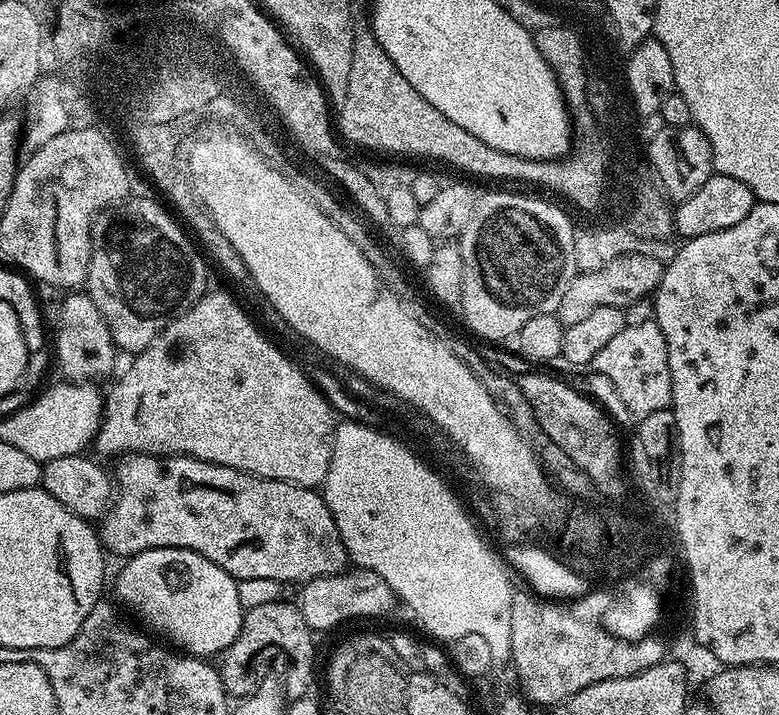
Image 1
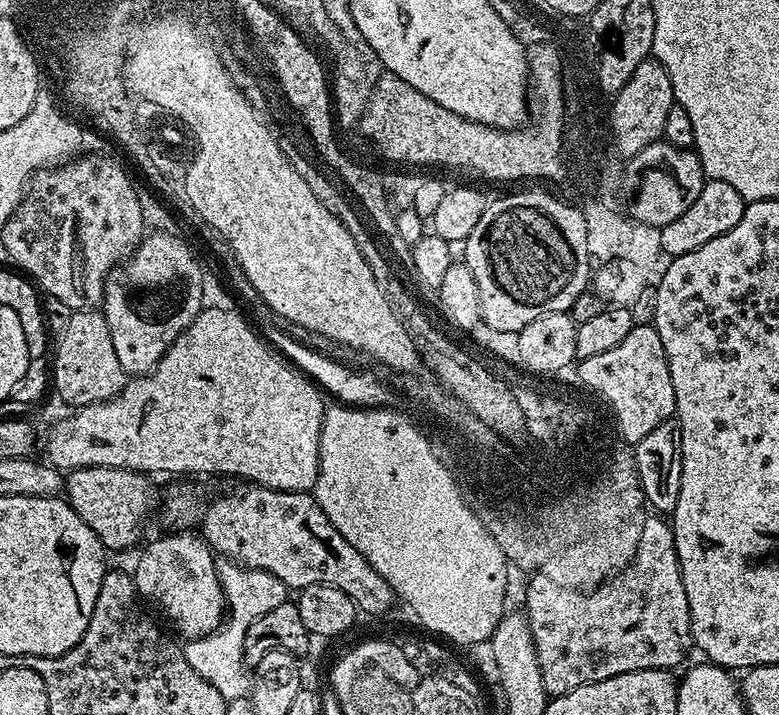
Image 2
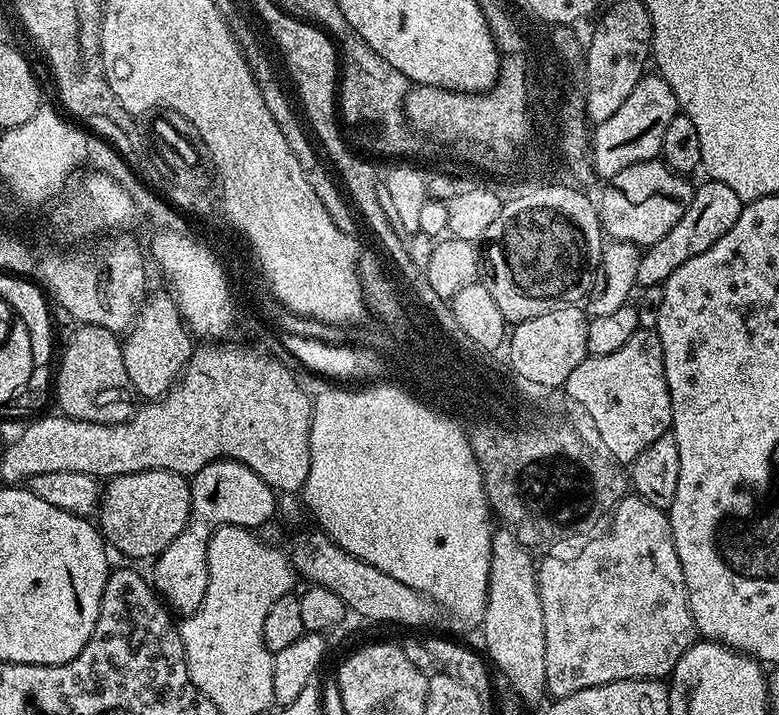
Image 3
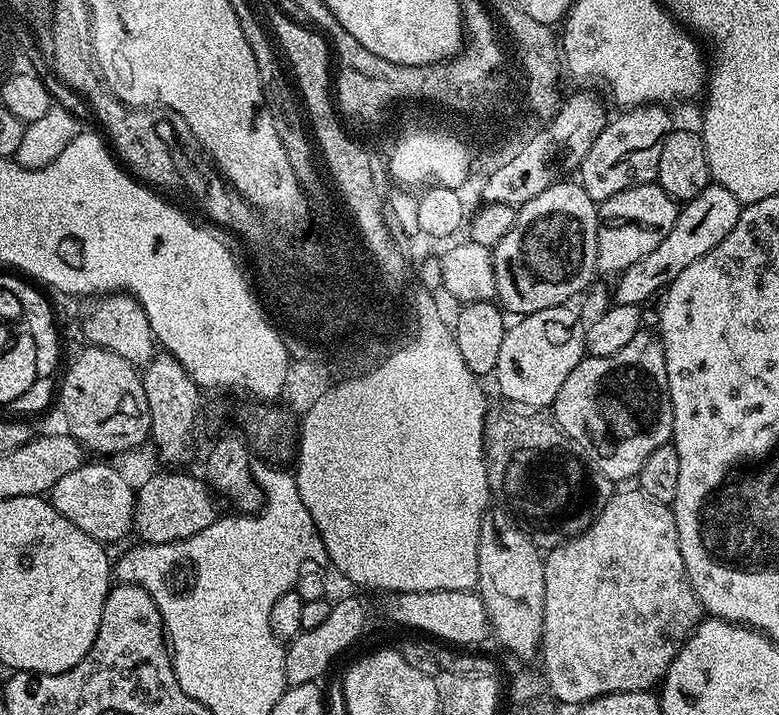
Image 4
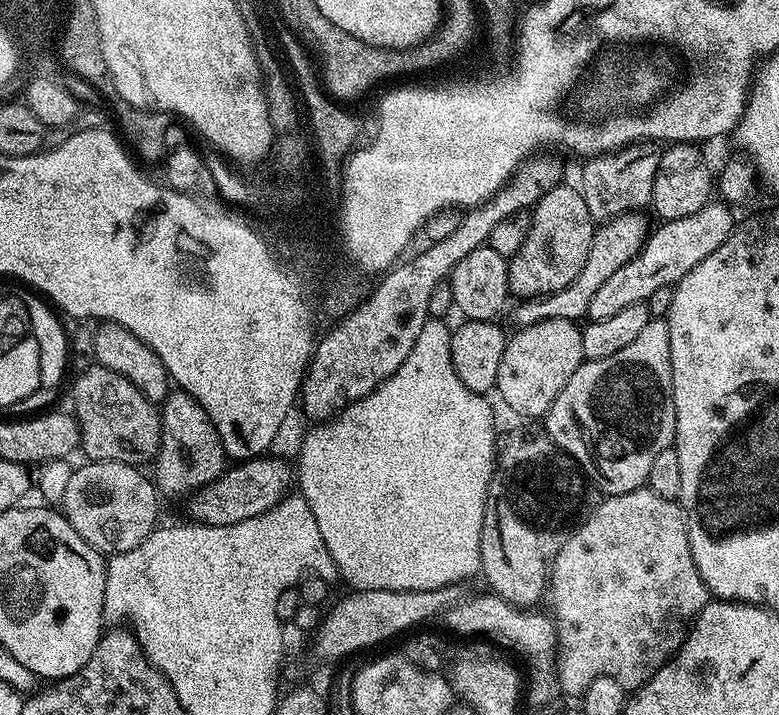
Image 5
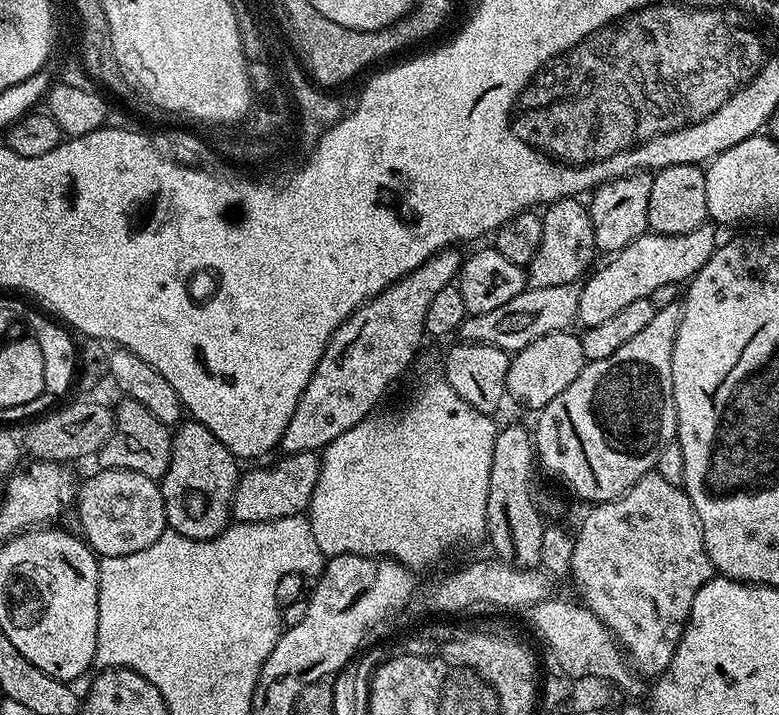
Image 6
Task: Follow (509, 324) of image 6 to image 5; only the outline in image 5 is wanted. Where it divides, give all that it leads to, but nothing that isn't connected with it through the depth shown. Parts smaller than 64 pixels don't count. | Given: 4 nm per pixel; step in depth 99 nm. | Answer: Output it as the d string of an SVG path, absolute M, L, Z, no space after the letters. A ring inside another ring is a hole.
M643 211L627 212L621 216L614 217L613 220L605 220L593 231L590 242L590 254L586 254L586 263L582 265L582 271L578 273L578 278L570 282L557 292L551 292L549 296L538 296L535 298L524 298L512 312L512 320L516 326L525 328L534 322L542 322L550 318L566 318L567 320L583 321L590 310L590 298L601 288L621 266L626 266L630 258L637 256L644 248L648 240L650 223L644 217Z

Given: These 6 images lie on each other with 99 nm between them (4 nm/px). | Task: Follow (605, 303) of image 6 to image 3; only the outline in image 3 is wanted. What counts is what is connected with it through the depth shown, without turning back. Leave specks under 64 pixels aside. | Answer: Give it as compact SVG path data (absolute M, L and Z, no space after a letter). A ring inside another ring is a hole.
M708 178L705 181L701 188L697 187L693 191L690 206L686 214L682 214L674 230L670 230L666 238L658 238L658 242L647 245L646 251L640 257L637 285L645 284L648 288L654 287L655 284L656 287L663 285L664 281L670 278L670 274L674 274L674 270L682 266L682 262L702 254L702 250L710 250L710 246L714 246L714 242L718 242L718 238L722 238L722 234L726 234L726 230L730 230L734 222L738 222L742 207L738 194L734 194L730 186L717 180Z

